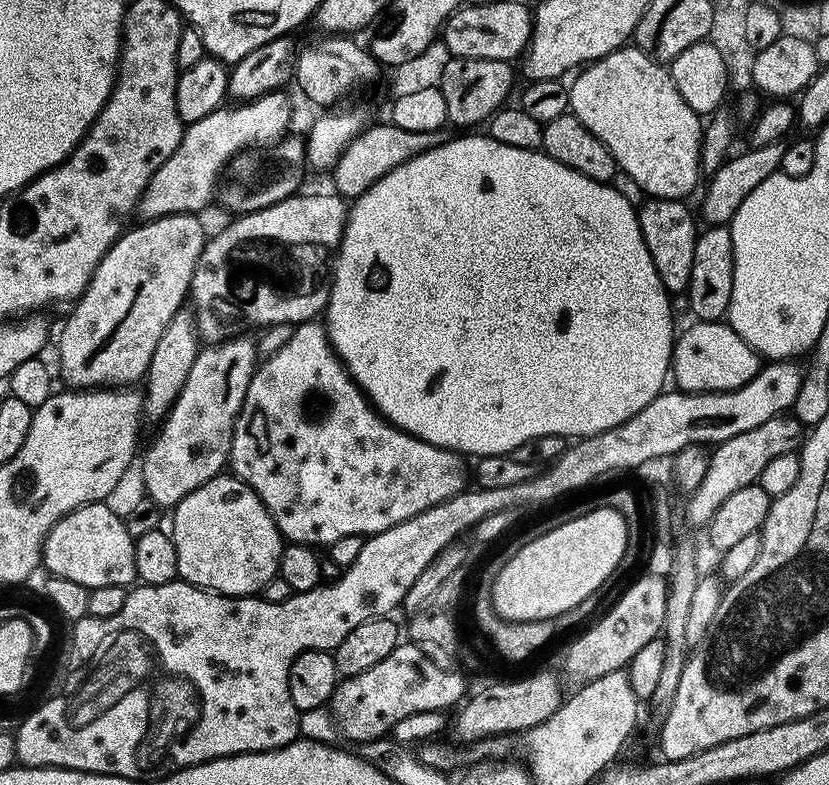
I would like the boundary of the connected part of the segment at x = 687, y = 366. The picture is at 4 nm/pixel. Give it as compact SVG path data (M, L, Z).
M696 322L693 323L693 328L688 328L684 333L679 333L678 339L672 345L672 362L670 365L670 376L674 381L676 379L675 387L682 392L729 392L734 390L738 386L742 386L746 382L750 382L750 378L754 378L759 374L762 367L762 357L760 353L756 352L746 341L738 335L738 333L732 329L732 325L727 322Z

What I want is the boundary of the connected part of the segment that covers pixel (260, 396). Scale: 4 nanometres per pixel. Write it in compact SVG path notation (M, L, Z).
M309 322L295 325L286 346L282 346L280 350L267 357L252 376L250 386L246 390L246 398L242 402L240 413L236 419L236 429L232 435L230 468L245 484L249 484L255 490L260 501L266 506L266 510L274 518L276 529L285 541L309 546L321 546L320 544L331 546L348 535L370 537L375 532L381 532L390 526L401 524L418 514L422 514L427 508L438 506L444 500L449 500L451 496L459 496L466 488L464 479L467 476L469 479L470 476L469 469L468 472L464 469L464 460L465 457L459 452L452 452L448 448L427 444L425 440L419 440L418 437L411 436L409 432L404 432L389 424L376 411L375 407L368 403L368 397L360 391L360 388L352 380L352 375L348 373L347 368L344 367L328 340L325 325L320 322Z

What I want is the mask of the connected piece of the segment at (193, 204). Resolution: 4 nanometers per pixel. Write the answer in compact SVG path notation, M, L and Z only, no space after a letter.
M283 91L267 92L265 96L260 96L257 100L237 103L236 108L221 106L215 112L206 114L198 122L187 125L184 129L184 136L180 139L178 150L158 166L154 178L146 186L146 190L140 196L138 212L145 221L157 220L159 216L173 216L174 214L203 213L203 208L212 200L212 195L216 192L216 179L220 176L220 171L227 169L230 162L235 161L241 155L243 148L256 150L259 144L271 146L281 139L289 131L288 123L292 120L292 104L284 97Z

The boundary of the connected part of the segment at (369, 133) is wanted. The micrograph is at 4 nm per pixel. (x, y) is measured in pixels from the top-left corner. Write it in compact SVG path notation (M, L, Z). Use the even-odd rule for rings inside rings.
M391 122L385 124L369 123L346 146L346 150L338 158L336 165L330 169L330 176L336 183L335 191L343 196L345 201L351 202L366 194L374 182L386 178L390 170L396 169L402 162L424 153L428 149L444 144L448 139L447 133L438 131L410 131Z

